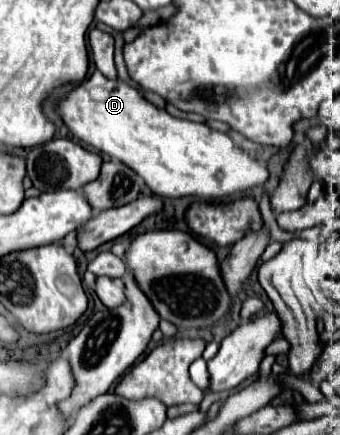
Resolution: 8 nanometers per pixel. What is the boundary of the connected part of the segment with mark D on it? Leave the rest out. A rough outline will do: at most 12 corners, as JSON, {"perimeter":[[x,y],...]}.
{"perimeter":[[98,70],[60,102],[74,136],[162,198],[220,202],[266,164]]}

